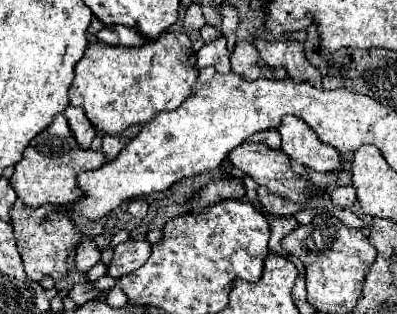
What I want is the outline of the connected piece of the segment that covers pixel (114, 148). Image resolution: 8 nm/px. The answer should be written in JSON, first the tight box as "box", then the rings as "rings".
{"box":[102,124,142,160],"rings":[[[136,124],[134,128],[128,128],[128,130],[124,130],[120,136],[112,136],[112,134],[104,134],[104,138],[102,138],[102,152],[110,158],[110,160],[114,160],[118,154],[120,154],[120,150],[126,146],[126,142],[130,142],[132,138],[134,138],[134,134],[138,134],[138,130],[140,130],[142,126],[140,124]]]}

